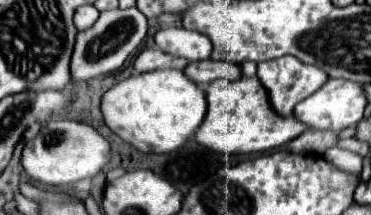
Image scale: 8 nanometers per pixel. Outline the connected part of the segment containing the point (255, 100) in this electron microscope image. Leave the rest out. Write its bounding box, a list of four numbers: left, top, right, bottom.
[195,77,307,155]

